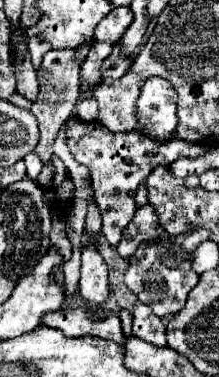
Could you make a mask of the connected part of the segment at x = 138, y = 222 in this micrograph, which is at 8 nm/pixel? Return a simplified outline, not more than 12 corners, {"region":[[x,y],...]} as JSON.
{"region":[[140,206],[122,232],[116,252],[134,256],[144,242],[164,236],[154,208]]}

